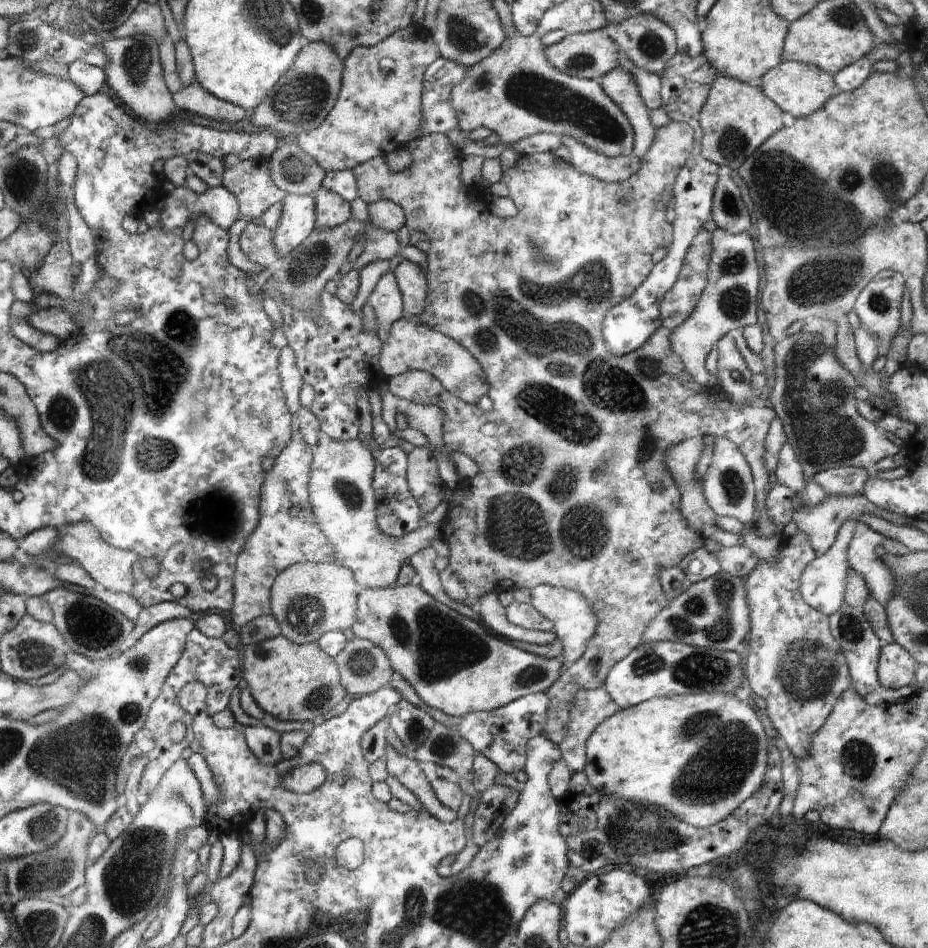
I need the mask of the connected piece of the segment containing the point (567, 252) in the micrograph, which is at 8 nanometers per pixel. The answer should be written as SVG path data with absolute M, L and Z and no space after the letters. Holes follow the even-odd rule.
M669 121L663 127L656 128L654 140L641 158L640 168L629 179L617 183L607 183L597 178L578 172L570 162L557 157L553 151L534 153L529 156L521 156L515 165L503 172L502 181L509 188L509 197L517 206L517 214L513 217L503 218L494 215L488 205L489 200L483 194L483 188L467 189L461 179L461 162L464 155L452 145L450 139L444 133L418 136L410 141L406 150L412 154L413 162L400 172L391 171L386 163L386 158L377 156L363 162L353 169L357 177L358 196L367 204L378 199L388 199L398 203L406 213L406 227L410 230L424 232L430 239L430 249L427 252L428 268L426 278L428 281L427 303L419 316L404 314L390 329L388 338L381 346L379 358L380 372L388 382L388 388L397 397L406 398L409 402L422 403L424 405L436 405L444 413L443 418L443 442L448 450L454 450L466 454L479 466L479 472L471 478L469 490L456 490L456 501L451 505L445 522L442 524L440 537L447 542L451 556L446 568L439 577L444 592L455 600L465 605L472 606L481 596L489 592L513 591L514 589L527 588L547 584L553 587L572 589L581 594L590 606L596 619L596 628L592 638L588 641L584 654L565 668L561 676L546 691L551 698L551 707L547 716L547 725L542 732L552 742L560 744L567 737L567 726L570 720L570 711L573 706L573 698L577 690L597 689L605 686L608 680L609 670L629 656L638 645L644 642L645 630L650 621L670 604L670 594L666 594L666 586L662 586L662 574L670 570L672 566L680 566L682 560L693 550L706 548L706 541L702 535L694 532L682 518L680 512L680 489L676 486L670 472L664 466L664 454L668 448L672 448L680 441L690 437L703 438L704 448L695 468L695 478L701 482L705 470L710 466L716 437L724 437L731 440L741 449L741 453L750 465L753 483L755 486L755 508L757 521L761 529L773 526L765 516L765 498L768 491L769 472L763 463L764 441L776 411L759 404L740 405L731 404L730 408L719 407L713 398L716 388L706 388L698 384L693 375L682 362L681 357L674 353L670 336L674 329L689 318L690 313L701 300L703 290L707 285L707 274L710 260L710 236L709 231L702 229L694 238L690 246L686 264L679 274L676 284L665 294L660 313L659 329L653 334L652 339L642 345L636 352L624 356L614 355L609 349L602 332L604 320L608 310L614 305L625 300L634 293L646 280L658 262L654 262L654 251L660 247L667 249L673 239L672 223L666 219L666 211L669 208L670 198L673 197L673 186L679 173L690 156L693 147L693 128L688 123ZM592 362L606 362L608 366L590 366ZM484 395L488 395L493 408L490 412L484 412L476 407L476 403ZM526 444L534 444L534 450L528 450ZM660 482L660 491L654 492L652 484Z

